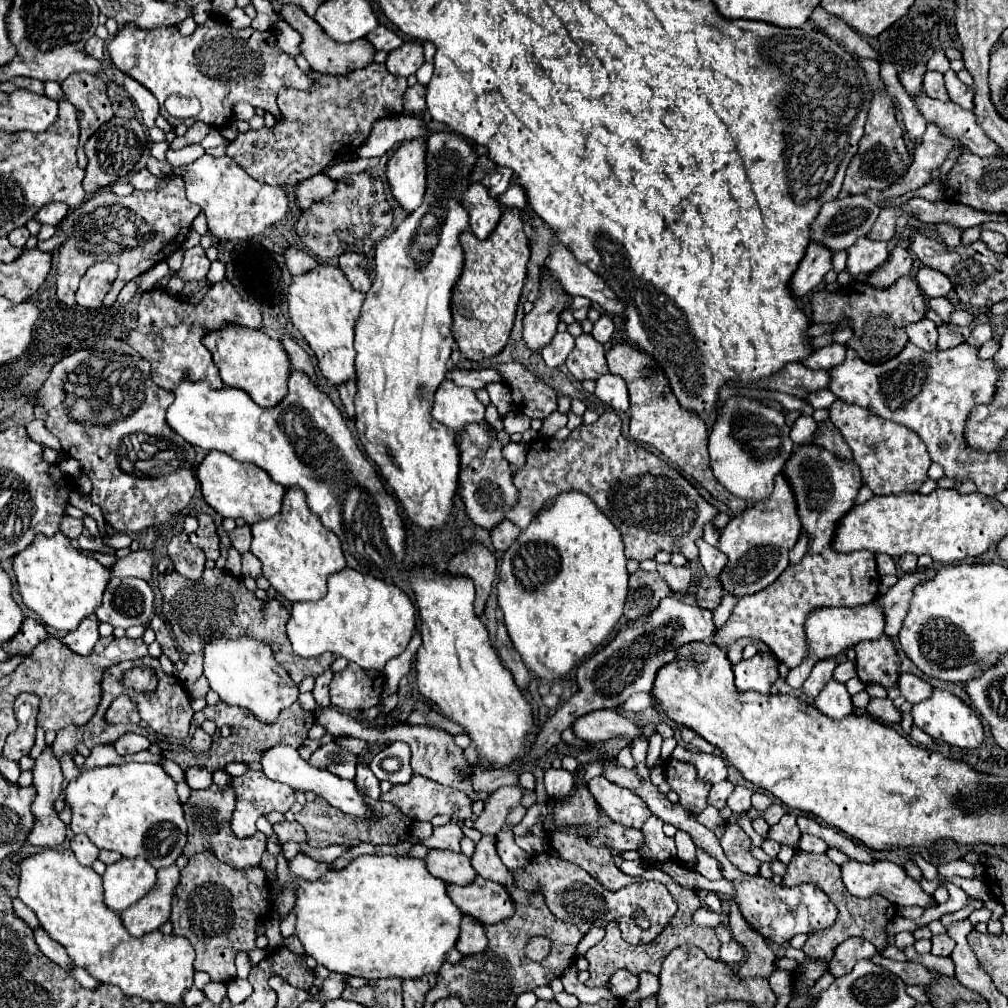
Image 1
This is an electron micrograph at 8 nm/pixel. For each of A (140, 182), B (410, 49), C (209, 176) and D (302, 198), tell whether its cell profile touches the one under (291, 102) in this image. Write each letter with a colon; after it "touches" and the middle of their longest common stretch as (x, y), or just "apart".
A: apart
B: touches (392, 73)
C: touches (250, 175)
D: touches (309, 176)

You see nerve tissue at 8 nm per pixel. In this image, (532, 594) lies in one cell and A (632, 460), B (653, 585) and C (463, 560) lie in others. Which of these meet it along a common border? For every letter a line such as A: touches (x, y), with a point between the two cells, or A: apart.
A: touches (594, 504)
B: touches (626, 594)
C: touches (497, 570)

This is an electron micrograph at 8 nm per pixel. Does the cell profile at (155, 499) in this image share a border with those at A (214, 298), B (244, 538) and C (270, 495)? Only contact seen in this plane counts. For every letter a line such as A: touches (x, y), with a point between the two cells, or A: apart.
A: touches (149, 366)
B: apart
C: touches (196, 478)

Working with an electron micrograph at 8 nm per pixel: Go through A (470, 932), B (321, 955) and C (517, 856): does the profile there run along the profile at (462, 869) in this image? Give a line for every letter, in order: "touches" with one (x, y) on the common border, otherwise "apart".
A: apart
B: touches (433, 874)
C: apart

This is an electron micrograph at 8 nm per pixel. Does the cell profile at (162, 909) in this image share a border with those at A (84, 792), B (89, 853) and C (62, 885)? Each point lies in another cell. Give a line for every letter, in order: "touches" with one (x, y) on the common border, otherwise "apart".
A: touches (166, 866)
B: apart
C: touches (130, 933)

